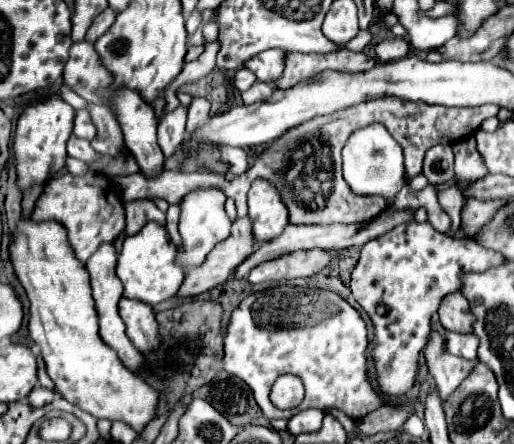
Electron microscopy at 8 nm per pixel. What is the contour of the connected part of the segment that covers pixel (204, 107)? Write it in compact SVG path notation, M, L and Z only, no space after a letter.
M194 97L188 105L188 123L186 133L194 133L210 117L210 103L204 97Z

